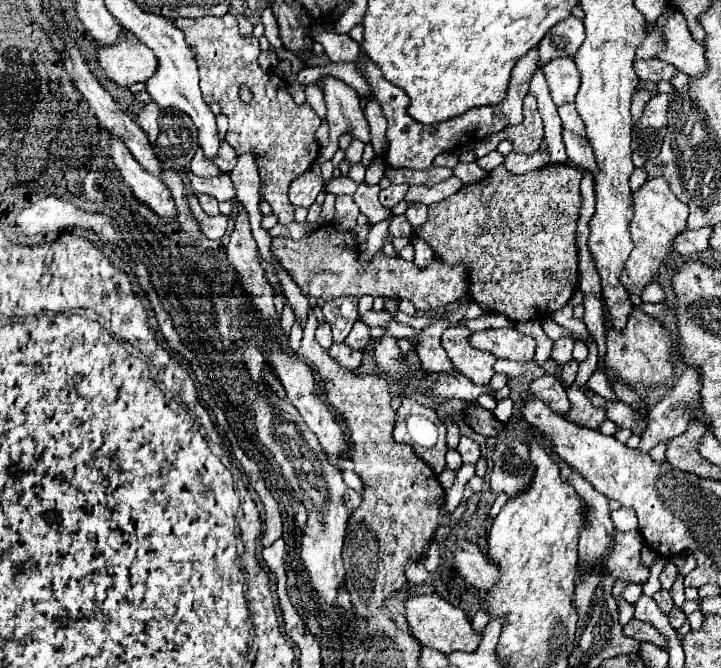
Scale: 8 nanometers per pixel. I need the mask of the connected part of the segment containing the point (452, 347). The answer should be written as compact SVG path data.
M465 326L447 328L441 338L441 346L445 348L453 368L457 374L467 376L473 384L487 386L493 376L495 356L481 352L469 344L469 330Z

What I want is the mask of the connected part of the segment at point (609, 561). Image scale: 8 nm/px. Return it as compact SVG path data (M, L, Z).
M639 530L615 532L615 546L611 554L603 558L599 570L613 576L615 580L625 580L627 584L645 584L649 578L649 568L639 560L643 548L643 538Z

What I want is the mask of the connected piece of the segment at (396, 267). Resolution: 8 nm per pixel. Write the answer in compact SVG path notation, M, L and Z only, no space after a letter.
M333 224L317 228L303 240L273 238L271 252L307 298L319 298L322 294L327 301L341 296L361 298L367 294L373 298L383 296L393 300L411 300L417 310L435 310L461 300L467 292L467 278L463 278L463 270L459 270L459 266L443 266L443 262L433 260L429 268L419 270L413 262L405 262L401 256L391 258L383 252L379 252L373 262L361 264L355 236L351 232L337 230Z

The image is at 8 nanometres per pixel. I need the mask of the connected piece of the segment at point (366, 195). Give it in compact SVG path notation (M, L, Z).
M365 182L359 184L357 192L355 192L355 204L359 206L361 214L367 216L367 226L375 226L377 222L383 222L383 220L389 220L391 212L385 210L379 202L379 186L367 186Z

